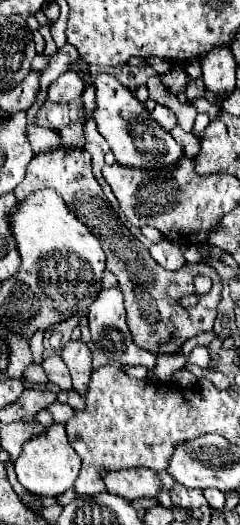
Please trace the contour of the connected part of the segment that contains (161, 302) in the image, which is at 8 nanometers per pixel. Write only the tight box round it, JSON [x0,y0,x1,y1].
[16,145,220,355]

